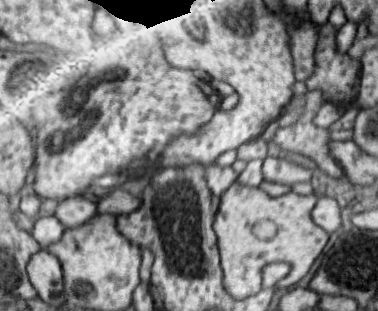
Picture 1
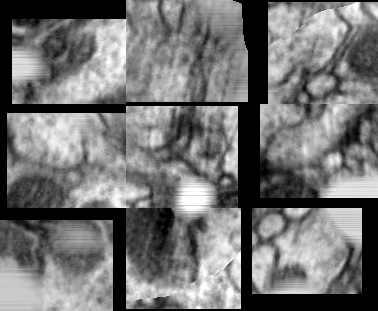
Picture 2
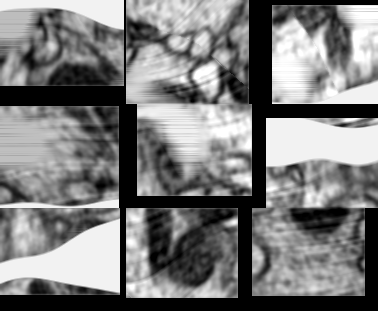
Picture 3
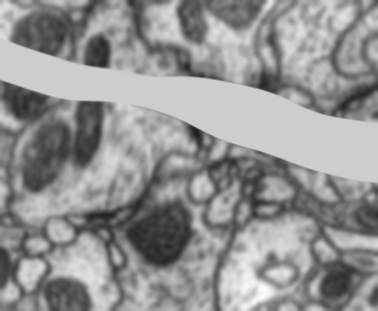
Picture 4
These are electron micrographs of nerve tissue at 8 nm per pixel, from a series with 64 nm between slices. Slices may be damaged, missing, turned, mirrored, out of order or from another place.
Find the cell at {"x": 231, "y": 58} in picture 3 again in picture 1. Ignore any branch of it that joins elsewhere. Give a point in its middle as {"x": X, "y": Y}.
{"x": 47, "y": 231}

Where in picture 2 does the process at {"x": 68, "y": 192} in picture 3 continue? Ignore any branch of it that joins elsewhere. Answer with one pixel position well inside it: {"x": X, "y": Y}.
{"x": 151, "y": 140}

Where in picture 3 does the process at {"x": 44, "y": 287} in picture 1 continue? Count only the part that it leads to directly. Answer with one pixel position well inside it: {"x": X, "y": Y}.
{"x": 206, "y": 75}

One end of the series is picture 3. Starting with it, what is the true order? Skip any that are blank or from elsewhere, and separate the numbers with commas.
3, 4, 2, 1

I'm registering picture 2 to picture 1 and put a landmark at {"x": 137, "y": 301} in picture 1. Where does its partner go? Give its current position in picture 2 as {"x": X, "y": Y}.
{"x": 342, "y": 287}

